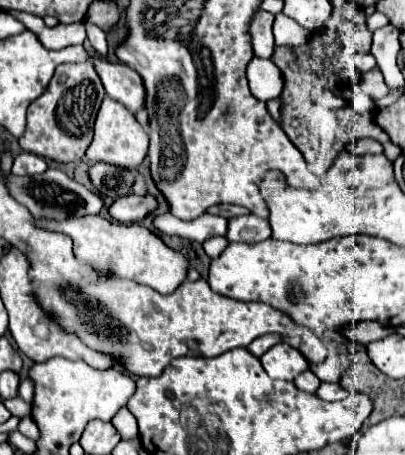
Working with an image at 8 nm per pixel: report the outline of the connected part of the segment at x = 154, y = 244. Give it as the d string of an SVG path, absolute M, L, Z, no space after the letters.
M86 215L80 219L70 219L62 223L54 221L38 221L38 225L50 229L50 231L62 231L70 237L74 237L74 253L78 259L90 263L94 269L104 269L114 273L116 277L132 279L142 285L150 285L158 293L172 293L184 279L188 271L186 259L172 251L162 243L162 239L140 225L124 225L116 221L102 219L98 215Z

